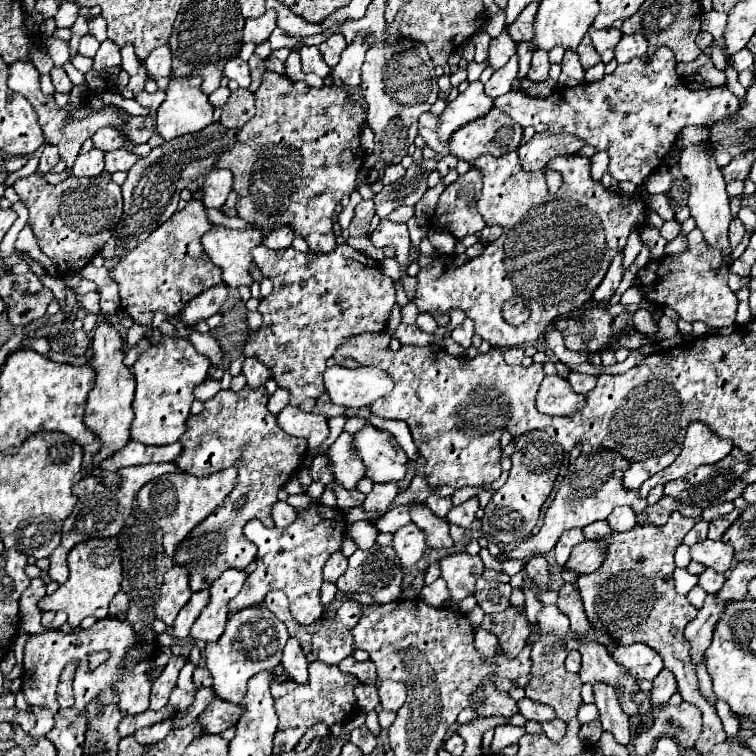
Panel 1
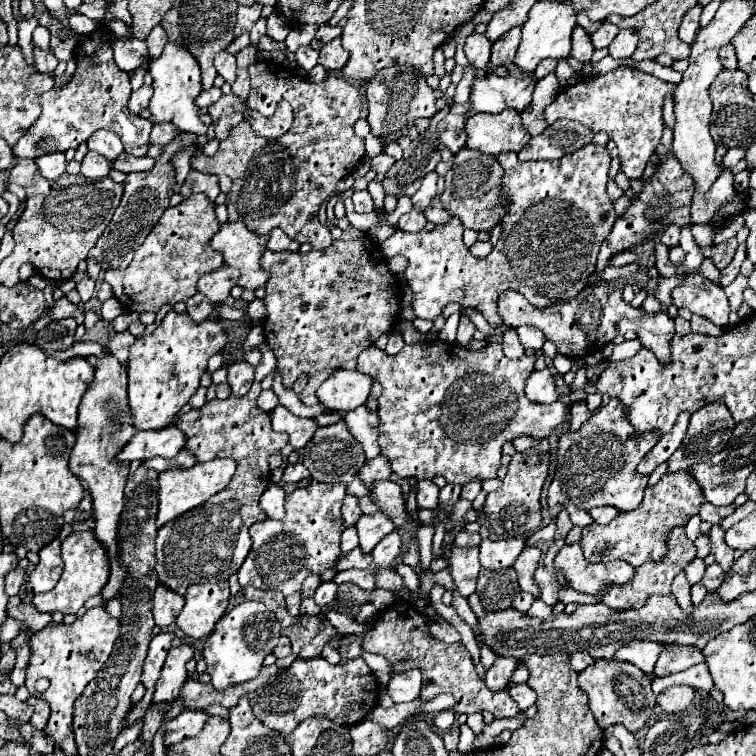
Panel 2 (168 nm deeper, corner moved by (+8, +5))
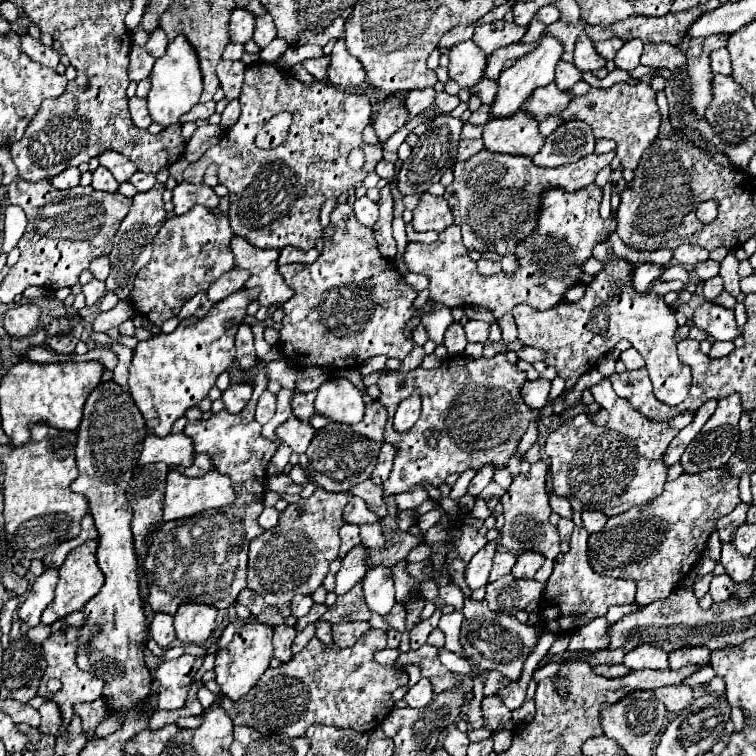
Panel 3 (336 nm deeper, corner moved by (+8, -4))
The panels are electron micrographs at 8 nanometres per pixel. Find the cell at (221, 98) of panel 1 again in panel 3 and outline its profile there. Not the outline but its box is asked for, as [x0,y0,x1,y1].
[182,100,216,122]

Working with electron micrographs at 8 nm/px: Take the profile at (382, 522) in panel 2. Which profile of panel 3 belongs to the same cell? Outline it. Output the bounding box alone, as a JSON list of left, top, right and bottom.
[336,544,368,594]

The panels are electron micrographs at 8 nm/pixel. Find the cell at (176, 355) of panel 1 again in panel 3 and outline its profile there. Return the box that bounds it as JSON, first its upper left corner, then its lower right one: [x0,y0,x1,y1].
[130,290,256,436]

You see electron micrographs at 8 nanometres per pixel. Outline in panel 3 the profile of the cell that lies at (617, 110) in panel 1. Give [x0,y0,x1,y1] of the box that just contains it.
[560,82,660,170]

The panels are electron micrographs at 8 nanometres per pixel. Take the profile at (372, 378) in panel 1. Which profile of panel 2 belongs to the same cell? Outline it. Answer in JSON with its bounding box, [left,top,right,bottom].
[316,371,372,413]

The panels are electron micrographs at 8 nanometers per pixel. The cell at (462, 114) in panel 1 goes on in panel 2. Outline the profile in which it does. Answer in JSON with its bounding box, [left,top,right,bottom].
[470,75,536,113]

